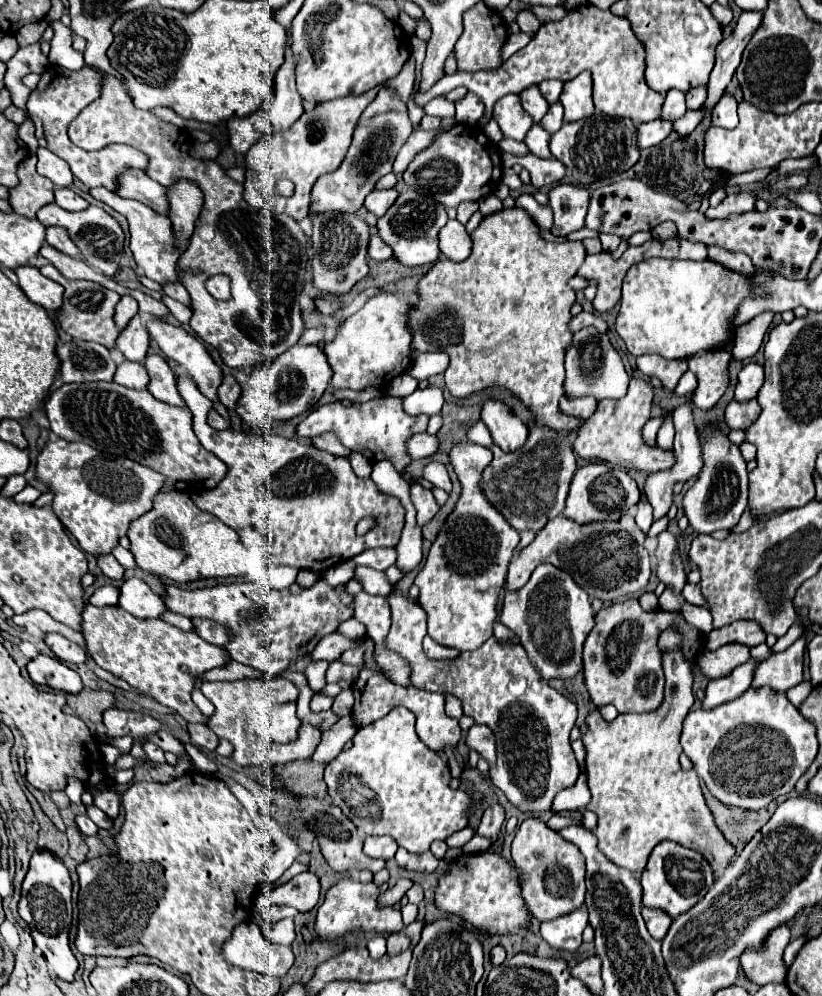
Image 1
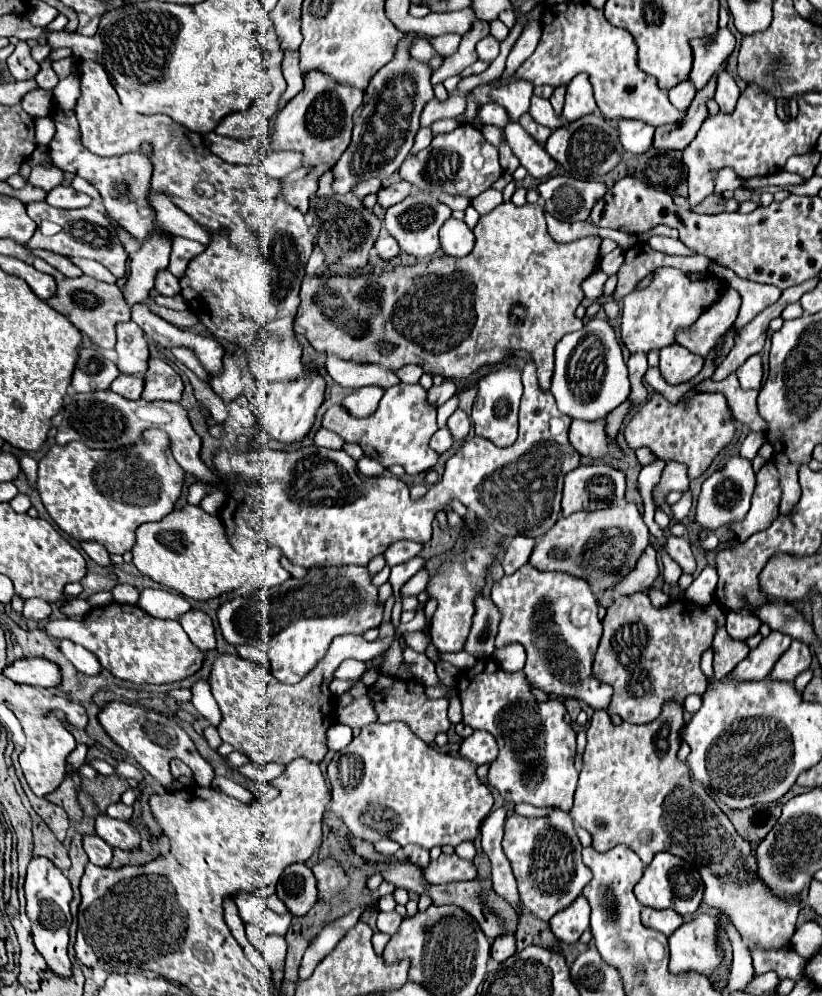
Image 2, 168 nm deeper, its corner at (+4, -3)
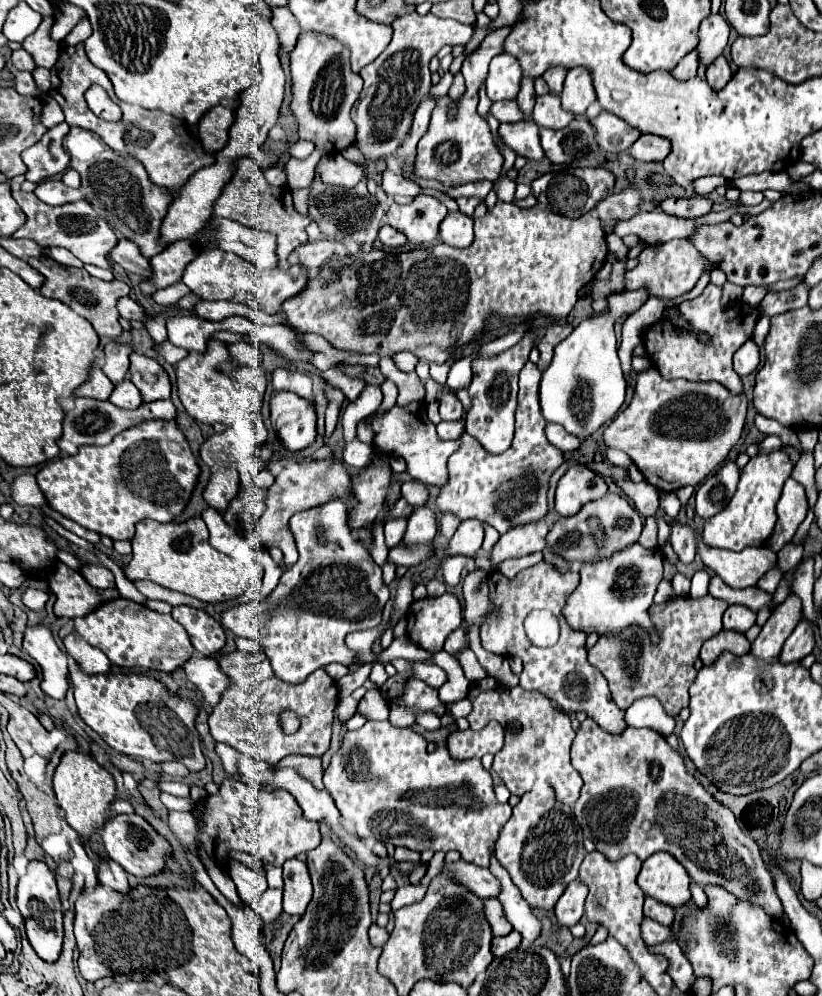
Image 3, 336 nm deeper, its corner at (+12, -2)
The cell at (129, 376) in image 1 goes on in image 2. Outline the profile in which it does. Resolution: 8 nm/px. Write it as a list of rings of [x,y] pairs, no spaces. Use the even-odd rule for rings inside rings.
[[[120,374],[110,388],[128,400],[138,400],[144,390],[144,378],[138,374]]]

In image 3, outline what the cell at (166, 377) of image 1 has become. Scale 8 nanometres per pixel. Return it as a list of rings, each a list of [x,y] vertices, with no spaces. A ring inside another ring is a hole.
[[[132,353],[130,355],[130,369],[128,379],[138,387],[142,399],[158,401],[158,399],[170,399],[170,379],[164,367],[146,355]]]

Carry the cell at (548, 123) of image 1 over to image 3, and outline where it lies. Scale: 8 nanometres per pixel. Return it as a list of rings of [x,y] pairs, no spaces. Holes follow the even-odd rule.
[[[550,67],[548,73],[542,75],[546,79],[546,83],[550,85],[550,91],[552,93],[560,93],[562,91],[562,83],[564,83],[564,77],[566,77],[566,69],[564,67]]]

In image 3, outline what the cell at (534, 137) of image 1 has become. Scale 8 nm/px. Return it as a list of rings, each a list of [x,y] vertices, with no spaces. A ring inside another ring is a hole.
[[[522,77],[520,83],[520,93],[518,93],[518,105],[524,111],[526,117],[532,115],[532,107],[536,101],[536,93],[534,93],[534,77]]]

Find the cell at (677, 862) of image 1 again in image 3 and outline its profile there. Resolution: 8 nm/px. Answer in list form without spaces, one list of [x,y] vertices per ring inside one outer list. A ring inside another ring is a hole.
[[[656,853],[648,857],[638,875],[638,885],[644,895],[672,905],[674,909],[684,907],[692,899],[688,887],[690,877],[670,853]]]

